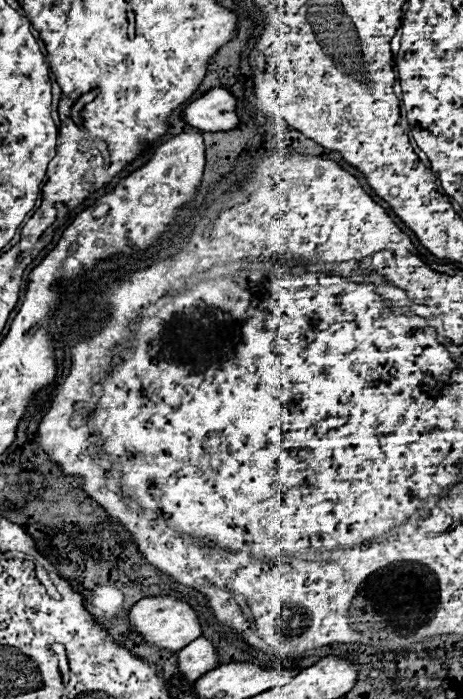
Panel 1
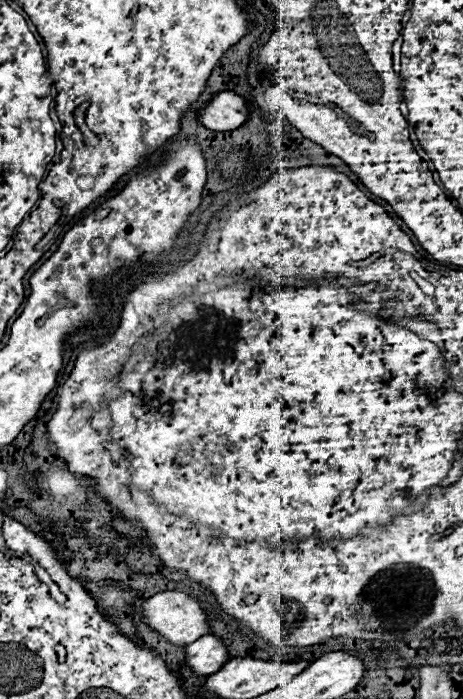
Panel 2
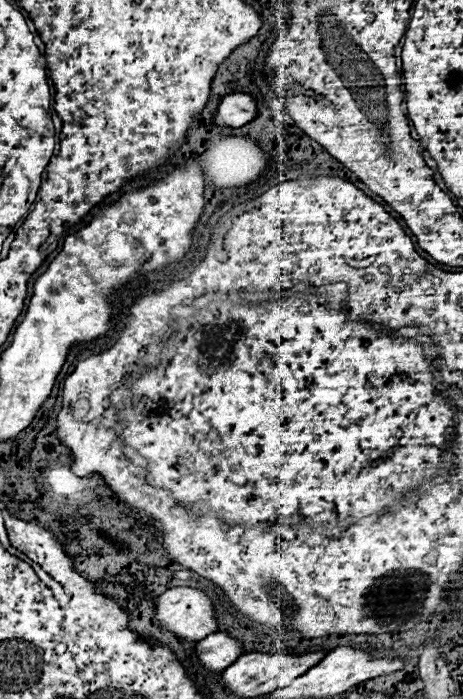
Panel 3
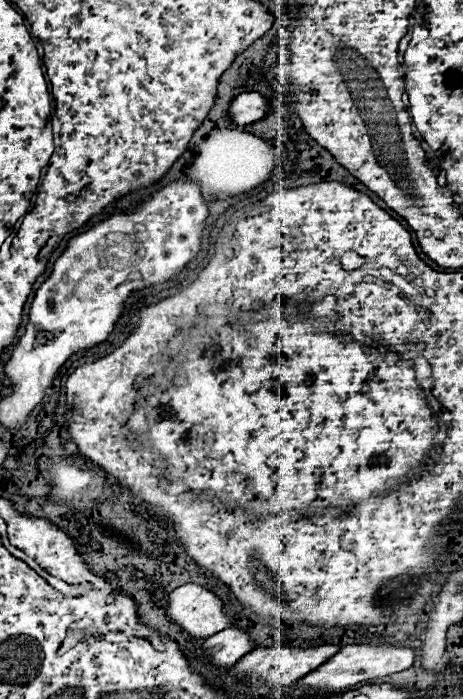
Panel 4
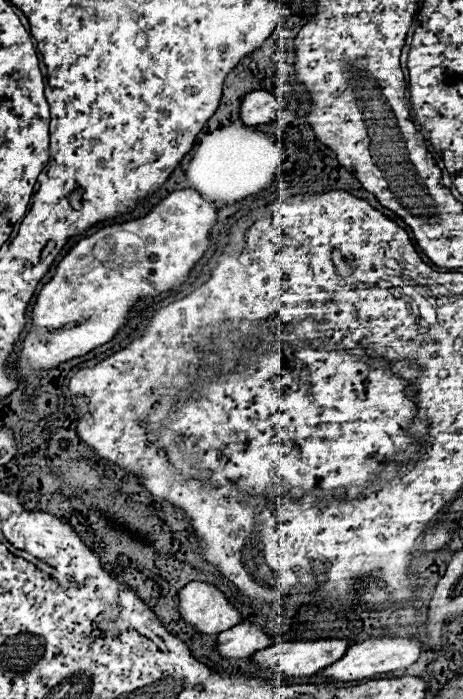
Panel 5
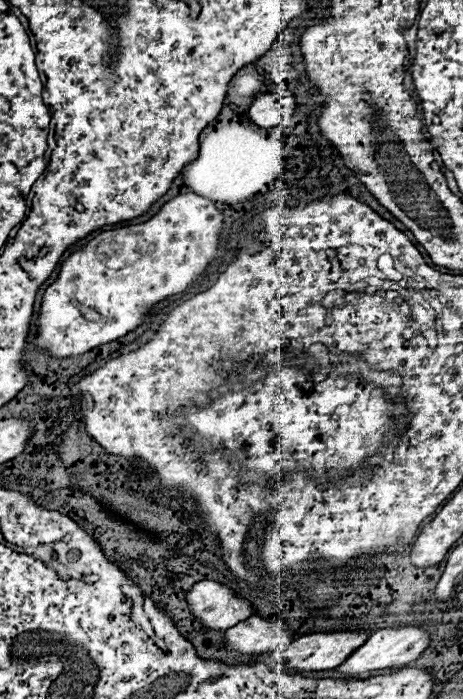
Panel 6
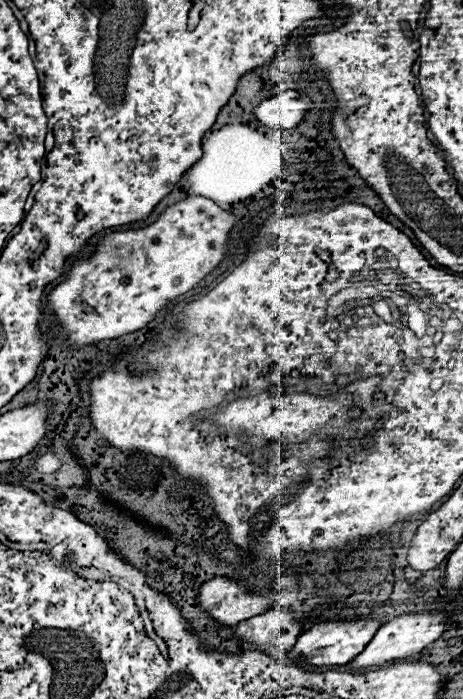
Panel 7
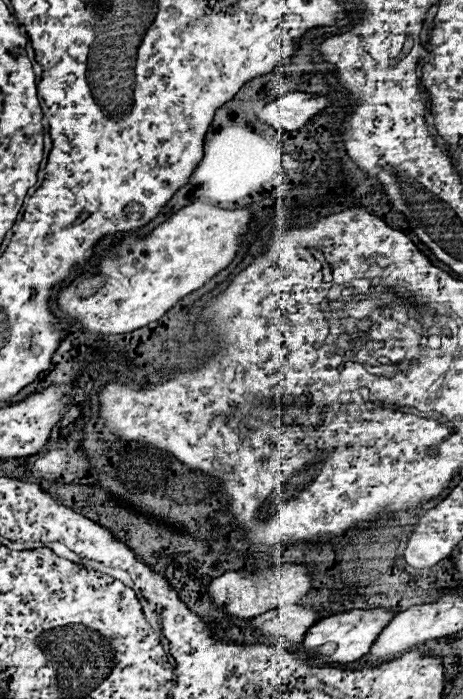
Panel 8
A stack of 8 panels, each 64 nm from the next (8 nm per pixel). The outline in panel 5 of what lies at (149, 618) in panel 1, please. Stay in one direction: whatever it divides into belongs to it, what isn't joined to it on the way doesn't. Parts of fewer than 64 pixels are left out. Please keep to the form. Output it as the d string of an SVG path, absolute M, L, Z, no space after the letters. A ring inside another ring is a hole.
M190 582L178 592L180 618L200 634L220 634L240 622L240 614L224 594L204 582Z

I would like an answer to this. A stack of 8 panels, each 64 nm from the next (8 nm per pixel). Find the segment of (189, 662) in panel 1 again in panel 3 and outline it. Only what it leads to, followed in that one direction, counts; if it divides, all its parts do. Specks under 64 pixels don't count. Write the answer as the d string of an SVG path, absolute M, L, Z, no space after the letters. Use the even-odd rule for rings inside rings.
M214 632L212 636L202 638L194 646L194 652L198 656L198 662L206 670L222 672L224 668L228 668L228 664L232 664L242 654L242 646L232 636Z

